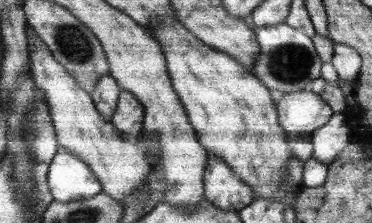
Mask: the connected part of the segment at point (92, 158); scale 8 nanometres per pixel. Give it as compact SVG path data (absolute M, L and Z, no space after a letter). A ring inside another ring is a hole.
M27 25L27 37L33 79L48 100L58 146L80 158L102 183L103 193L121 205L127 196L139 196L148 185L145 179L149 165L144 148L138 141L125 140L111 121L104 120L90 94L82 90L77 80L52 57L48 45L30 25Z

